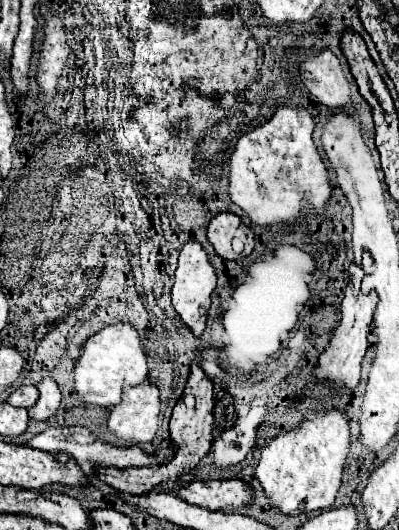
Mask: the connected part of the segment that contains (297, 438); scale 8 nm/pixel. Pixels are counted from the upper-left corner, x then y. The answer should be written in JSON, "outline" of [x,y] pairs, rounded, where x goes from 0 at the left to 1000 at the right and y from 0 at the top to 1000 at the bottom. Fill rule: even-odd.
{"outline":[[[789,766],[769,777],[749,804],[689,823],[669,834],[669,842],[659,842],[639,898],[674,936],[679,955],[709,970],[820,962],[840,947],[840,932],[855,917],[875,842],[880,815],[870,777]]]}

